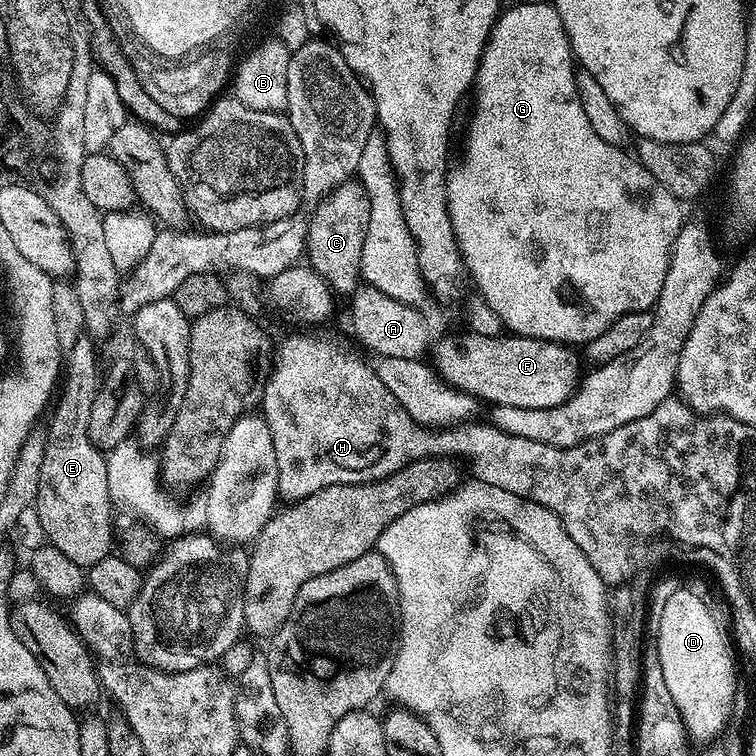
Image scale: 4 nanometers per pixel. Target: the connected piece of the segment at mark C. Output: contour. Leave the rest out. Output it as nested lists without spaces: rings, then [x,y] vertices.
[[[351,178],[333,187],[319,203],[312,221],[309,219],[306,224],[307,263],[335,291],[352,292],[358,285],[362,242],[366,242],[366,230],[370,226],[368,191]]]

